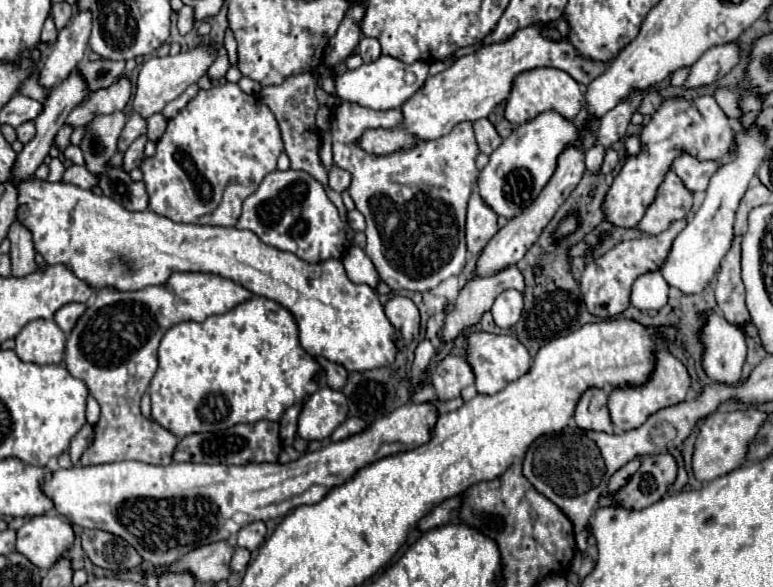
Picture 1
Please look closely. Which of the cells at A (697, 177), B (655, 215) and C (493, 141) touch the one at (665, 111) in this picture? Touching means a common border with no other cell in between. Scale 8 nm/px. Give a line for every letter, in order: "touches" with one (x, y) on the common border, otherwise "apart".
A: touches (695, 157)
B: touches (653, 198)
C: apart

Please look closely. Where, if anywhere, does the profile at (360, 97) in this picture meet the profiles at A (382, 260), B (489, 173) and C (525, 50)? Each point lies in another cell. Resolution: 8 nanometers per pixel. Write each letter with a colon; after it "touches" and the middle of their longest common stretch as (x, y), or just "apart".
A: touches (368, 106)
B: apart
C: touches (416, 91)

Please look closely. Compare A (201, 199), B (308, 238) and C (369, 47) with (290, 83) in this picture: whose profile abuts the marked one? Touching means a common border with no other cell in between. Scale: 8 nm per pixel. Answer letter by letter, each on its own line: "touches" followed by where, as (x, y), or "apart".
A: touches (276, 120)
B: touches (324, 188)
C: apart

